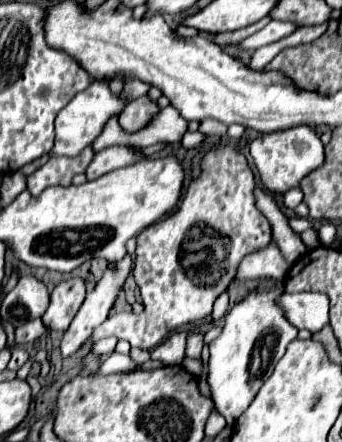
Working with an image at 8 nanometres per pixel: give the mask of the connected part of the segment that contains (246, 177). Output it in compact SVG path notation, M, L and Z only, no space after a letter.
M214 145L200 163L200 175L190 181L186 193L178 201L178 207L172 215L146 227L136 239L136 261L132 267L134 281L142 293L142 315L110 315L92 335L92 341L102 337L120 337L126 339L132 347L150 351L156 347L170 331L180 325L200 321L212 313L212 303L236 277L236 269L246 253L262 249L272 239L272 227L268 219L254 205L254 175L248 167L248 161L242 153L236 153L232 145Z

